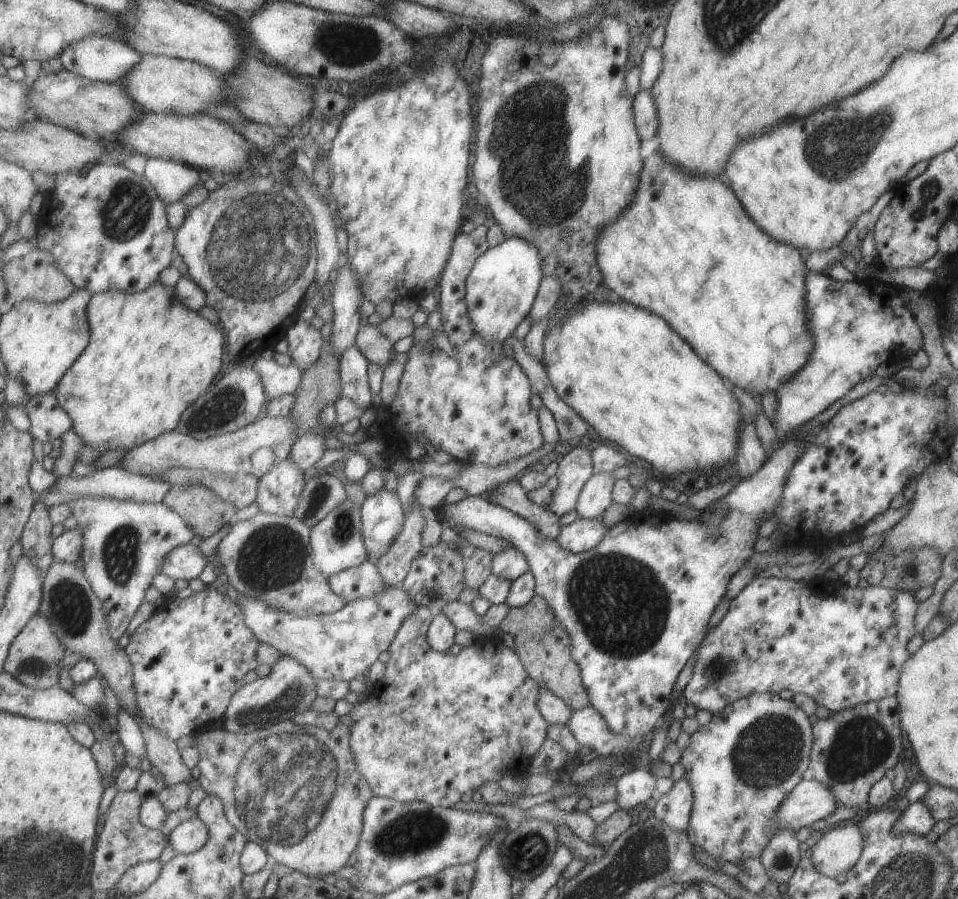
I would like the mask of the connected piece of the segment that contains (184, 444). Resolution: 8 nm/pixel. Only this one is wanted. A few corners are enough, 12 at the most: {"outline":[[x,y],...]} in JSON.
{"outline":[[267,414],[204,441],[177,430],[120,462],[149,476],[168,469],[261,478],[292,455],[291,416]]}

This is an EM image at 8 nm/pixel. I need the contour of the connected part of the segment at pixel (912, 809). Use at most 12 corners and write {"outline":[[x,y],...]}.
{"outline":[[921,801],[910,803],[893,823],[896,835],[925,837],[935,824]]}

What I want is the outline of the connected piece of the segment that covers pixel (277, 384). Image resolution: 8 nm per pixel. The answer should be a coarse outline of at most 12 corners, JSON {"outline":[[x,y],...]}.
{"outline":[[290,342],[265,350],[254,369],[269,400],[294,394],[305,371],[280,365],[276,352],[287,354]]}

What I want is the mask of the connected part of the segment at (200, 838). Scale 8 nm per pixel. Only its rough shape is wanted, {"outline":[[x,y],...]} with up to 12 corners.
{"outline":[[199,816],[170,834],[175,853],[200,851],[210,839]]}

